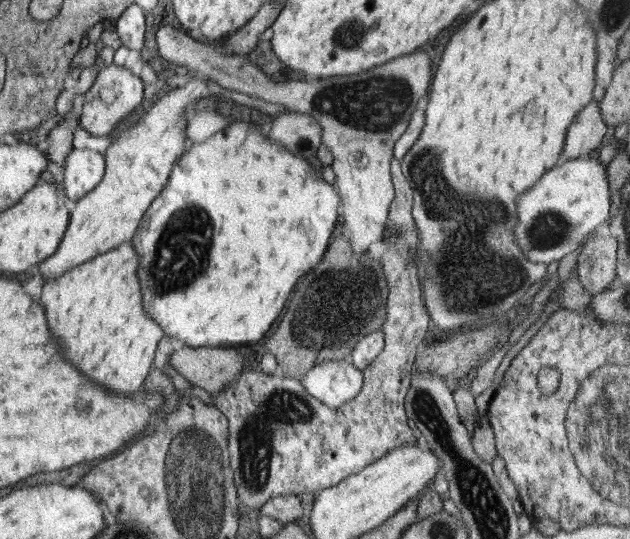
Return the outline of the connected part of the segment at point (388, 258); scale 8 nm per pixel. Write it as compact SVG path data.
M393 158L390 161L389 172L395 199L388 214L389 237L384 238L385 248L380 258L384 278L388 282L387 318L385 318L387 322L380 331L384 334L384 349L363 370L364 383L356 398L346 402L342 408L325 407L305 390L301 380L287 376L279 378L274 374L263 374L263 371L247 372L247 378L245 372L241 371L230 385L212 395L214 406L228 420L230 467L239 504L243 502L243 505L248 507L247 510L252 512L253 518L270 498L283 495L300 496L309 492L317 494L323 489L339 484L344 478L359 473L383 455L400 447L413 447L417 444L417 436L407 425L404 400L411 386L416 354L429 330L430 315L425 308L421 276L417 268L419 260L416 252L420 236L412 217L413 194L403 176L400 160Z

